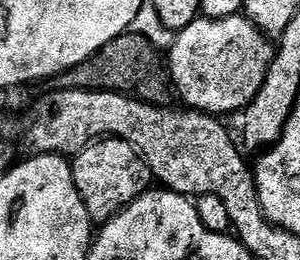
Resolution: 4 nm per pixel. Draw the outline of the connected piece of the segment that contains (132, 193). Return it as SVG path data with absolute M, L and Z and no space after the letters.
M107 136L89 144L91 146L83 145L73 155L74 183L80 192L80 200L84 200L84 208L91 223L105 224L125 206L130 206L141 194L151 189L152 175L136 148L132 148L132 144L124 140Z

